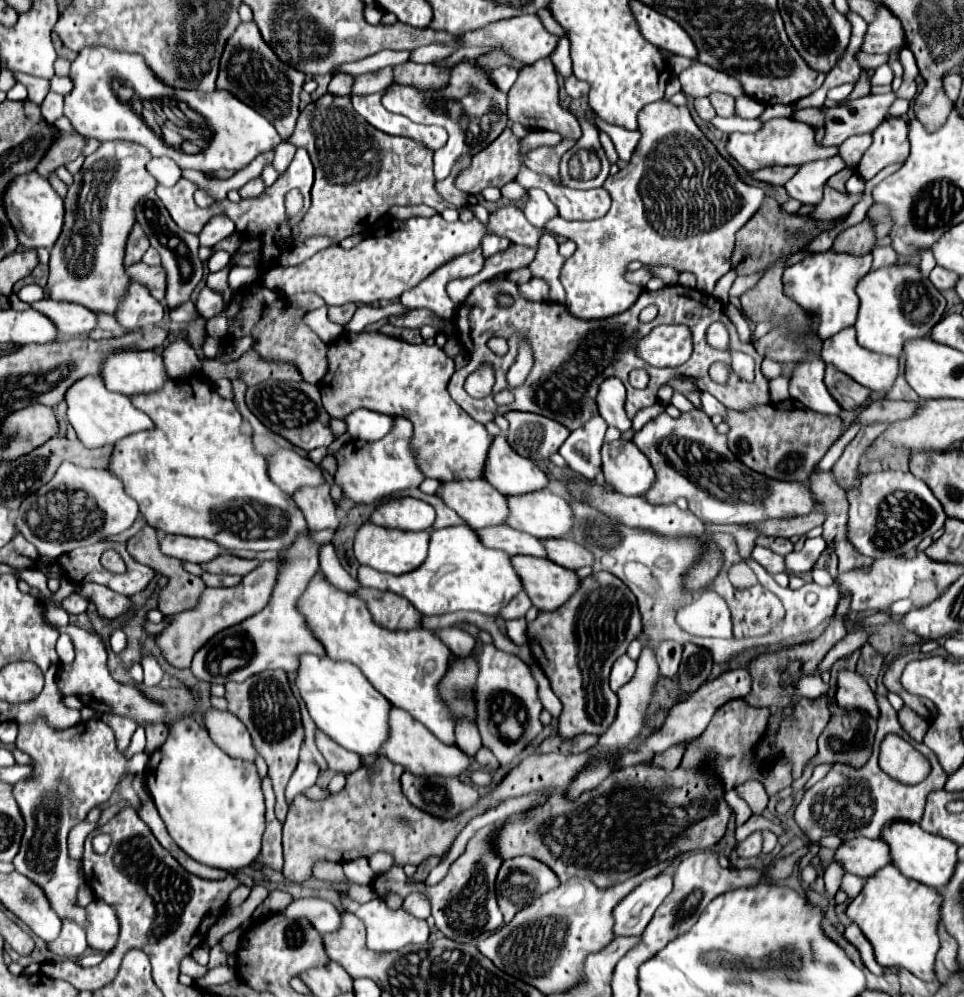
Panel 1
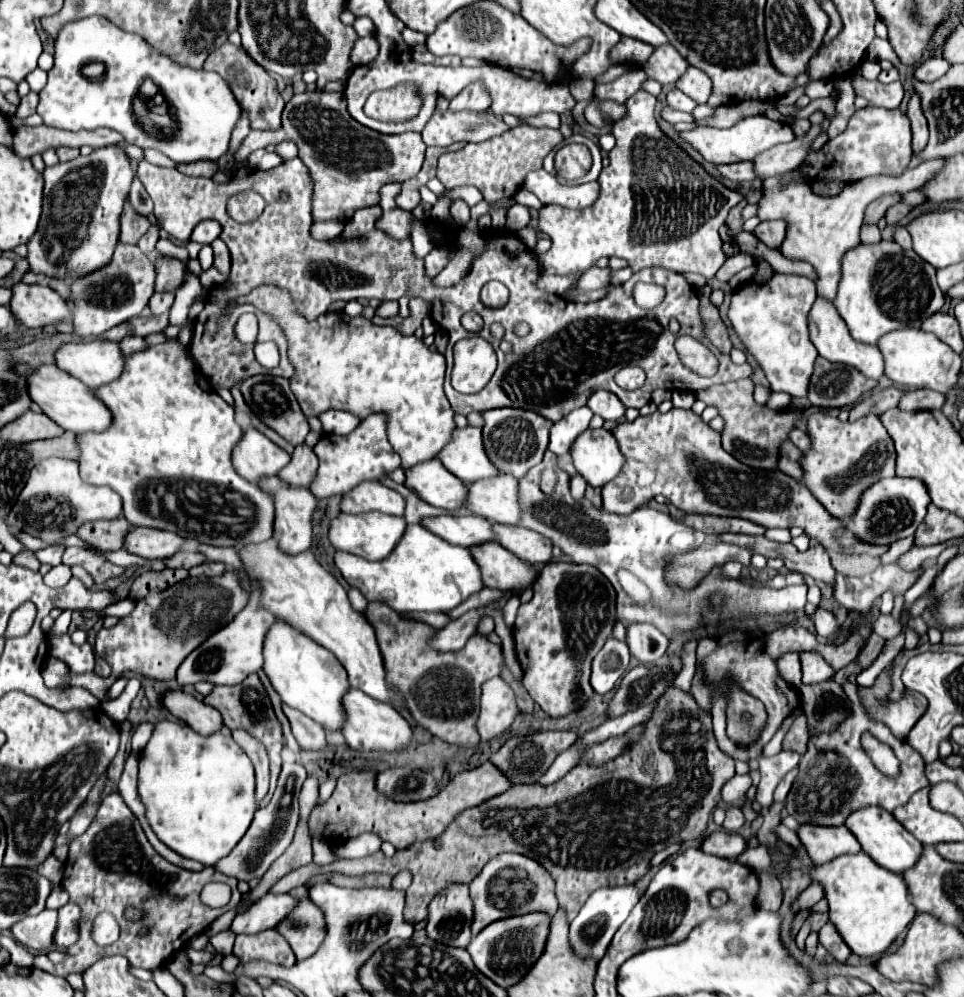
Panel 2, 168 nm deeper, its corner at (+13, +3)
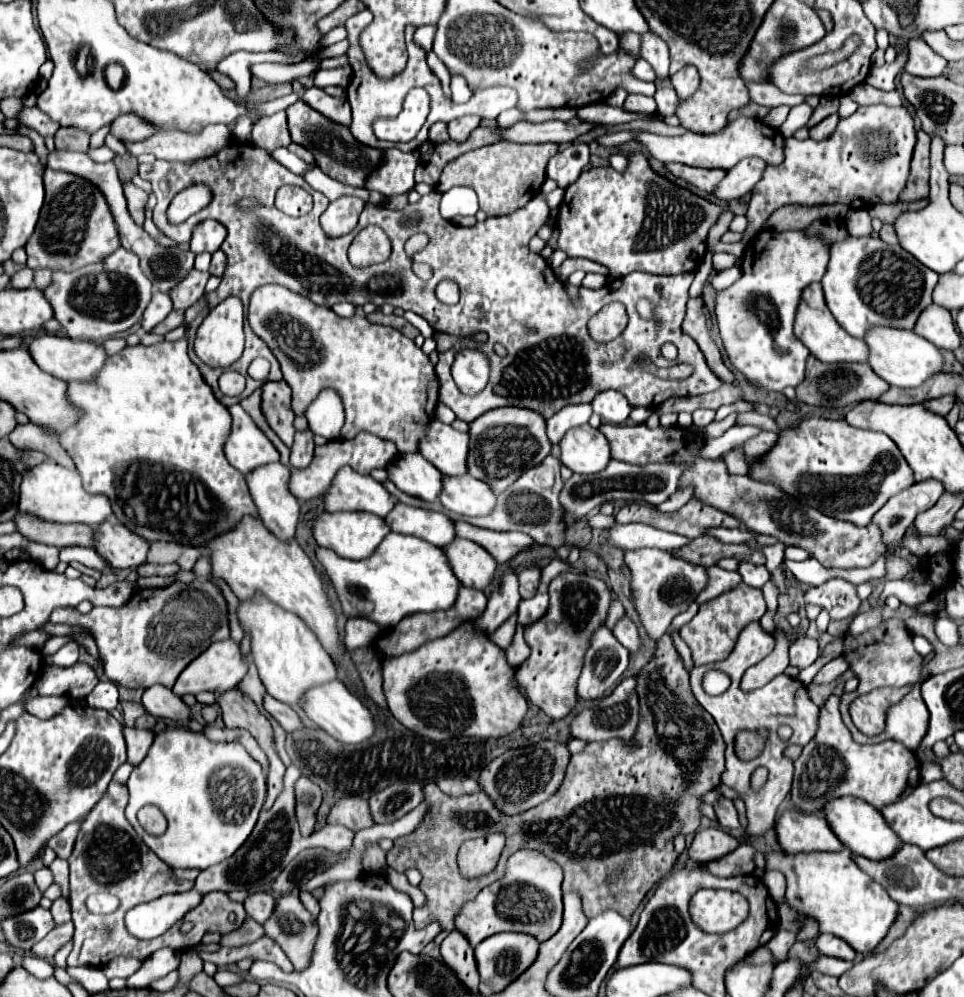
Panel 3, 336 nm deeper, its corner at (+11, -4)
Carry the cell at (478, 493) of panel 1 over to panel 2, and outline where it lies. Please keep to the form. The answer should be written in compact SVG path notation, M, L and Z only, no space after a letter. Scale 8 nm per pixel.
M438 459L418 463L418 467L412 469L404 469L404 475L404 485L434 507L458 511L468 499L466 485L458 477L454 477L442 463L438 463Z

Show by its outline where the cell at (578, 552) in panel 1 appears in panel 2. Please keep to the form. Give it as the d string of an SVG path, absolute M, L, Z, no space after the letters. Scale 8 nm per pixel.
M494 525L494 535L498 535L498 543L514 553L518 559L532 563L532 565L544 565L552 557L552 543L544 539L540 533L524 529L524 527L506 527L506 525Z

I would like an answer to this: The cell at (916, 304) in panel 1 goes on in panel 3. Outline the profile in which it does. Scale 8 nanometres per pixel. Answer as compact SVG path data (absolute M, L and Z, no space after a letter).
M876 236L848 238L830 250L828 270L822 278L826 304L838 324L854 338L864 338L874 326L914 330L920 314L932 306L938 274L920 264L902 246L888 246Z

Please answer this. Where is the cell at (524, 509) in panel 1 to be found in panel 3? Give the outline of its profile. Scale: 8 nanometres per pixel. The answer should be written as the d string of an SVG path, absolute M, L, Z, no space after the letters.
M470 474L464 478L444 476L440 504L458 516L488 516L496 508L496 494L486 482Z

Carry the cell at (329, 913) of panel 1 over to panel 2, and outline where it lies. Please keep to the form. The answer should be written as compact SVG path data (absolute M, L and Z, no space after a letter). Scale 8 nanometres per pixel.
M268 891L246 913L236 915L230 929L234 933L248 933L248 935L272 929L294 909L294 905L296 905L294 897Z

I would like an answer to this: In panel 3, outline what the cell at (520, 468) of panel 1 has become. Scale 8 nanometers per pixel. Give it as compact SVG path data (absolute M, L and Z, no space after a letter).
M438 418L432 422L432 434L420 444L420 454L446 476L468 474L468 434L442 424Z

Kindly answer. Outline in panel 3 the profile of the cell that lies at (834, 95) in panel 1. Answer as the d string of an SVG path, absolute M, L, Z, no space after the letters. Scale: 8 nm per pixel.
M748 82L752 86L752 102L756 104L762 104L762 106L770 106L770 108L776 108L780 104L788 104L788 106L796 106L796 104L802 104L806 96L802 94L796 94L796 96L786 96L784 92L780 92L776 86L772 84L754 84L754 82Z

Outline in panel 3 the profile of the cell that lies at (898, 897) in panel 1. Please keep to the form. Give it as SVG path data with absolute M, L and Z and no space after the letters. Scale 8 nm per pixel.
M844 848L836 854L766 854L766 868L780 870L786 876L786 900L820 922L820 932L834 934L848 942L860 954L872 954L898 918L900 904L894 902L884 886L874 882Z

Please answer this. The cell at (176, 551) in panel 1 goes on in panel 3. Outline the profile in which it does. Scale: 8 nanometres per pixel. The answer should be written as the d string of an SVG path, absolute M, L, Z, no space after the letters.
M100 524L100 534L96 534L96 552L112 568L138 568L146 562L150 542L132 534L126 526Z

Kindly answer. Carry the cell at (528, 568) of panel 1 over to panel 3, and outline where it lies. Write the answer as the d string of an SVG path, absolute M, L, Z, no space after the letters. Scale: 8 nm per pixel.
M456 538L452 546L444 546L456 576L466 588L486 590L496 576L498 564L480 544L464 538Z

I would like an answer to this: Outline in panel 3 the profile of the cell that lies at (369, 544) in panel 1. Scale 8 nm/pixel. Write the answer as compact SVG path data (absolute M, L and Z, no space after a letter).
M324 512L314 524L314 538L316 538L318 546L330 548L338 556L350 558L350 560L370 558L374 554L374 550L378 548L378 544L390 532L392 532L392 528L386 524L384 518L376 518L374 514L356 514L356 512L336 512L336 514Z

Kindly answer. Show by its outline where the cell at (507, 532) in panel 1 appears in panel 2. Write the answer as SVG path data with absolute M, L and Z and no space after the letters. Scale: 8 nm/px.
M438 515L438 517L424 517L420 521L430 533L446 539L448 543L470 547L476 543L484 543L494 539L492 523L488 519L476 515Z

